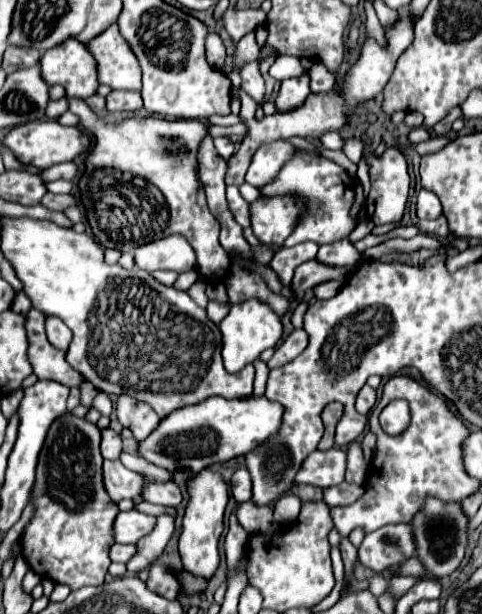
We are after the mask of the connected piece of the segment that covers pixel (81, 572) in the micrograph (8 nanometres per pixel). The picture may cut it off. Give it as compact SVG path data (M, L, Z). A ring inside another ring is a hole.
M69 413L51 425L39 453L33 487L35 515L25 527L21 541L25 561L37 575L55 583L65 583L73 591L85 585L101 585L111 563L111 525L119 509L103 489L99 439L101 433L97 425Z

